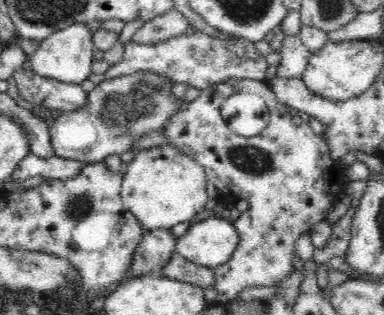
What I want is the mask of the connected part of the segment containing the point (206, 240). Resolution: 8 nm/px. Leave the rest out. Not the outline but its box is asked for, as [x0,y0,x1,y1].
[175,215,239,269]

